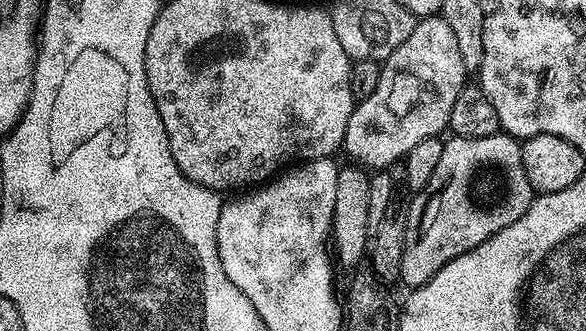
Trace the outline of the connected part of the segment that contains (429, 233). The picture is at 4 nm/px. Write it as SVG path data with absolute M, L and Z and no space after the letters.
M506 132L480 138L448 137L429 184L406 207L405 252L399 282L407 288L423 286L445 264L525 216L532 197L520 139Z

